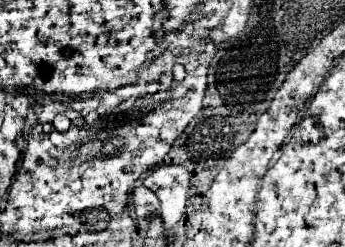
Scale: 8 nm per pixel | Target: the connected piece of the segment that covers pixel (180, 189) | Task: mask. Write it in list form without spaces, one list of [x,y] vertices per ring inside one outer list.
[[[162,165],[144,179],[144,187],[156,193],[160,201],[160,219],[164,223],[164,229],[170,231],[186,211],[190,197],[188,169],[184,165]]]

